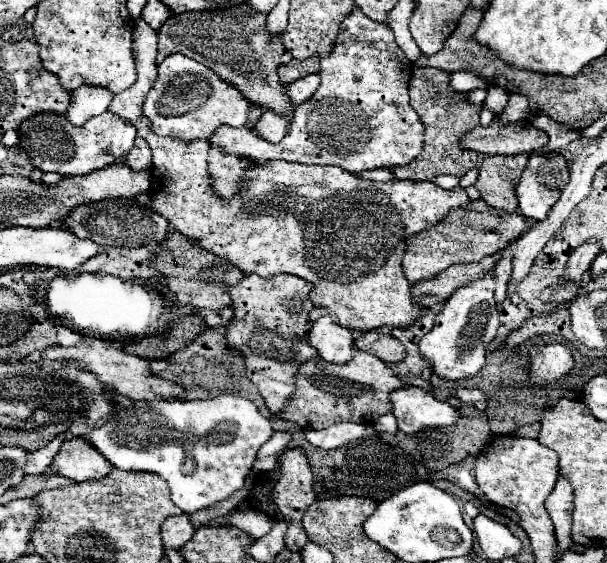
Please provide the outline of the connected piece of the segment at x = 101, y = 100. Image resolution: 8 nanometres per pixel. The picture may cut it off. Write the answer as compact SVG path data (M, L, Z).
M82 85L80 89L72 91L64 117L70 125L80 127L90 117L96 117L96 115L102 115L104 111L108 111L112 97L114 97L114 93L108 89L100 89L100 87L92 87L92 85L84 87Z

